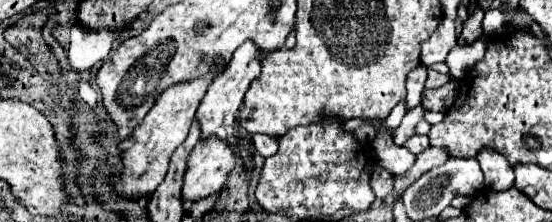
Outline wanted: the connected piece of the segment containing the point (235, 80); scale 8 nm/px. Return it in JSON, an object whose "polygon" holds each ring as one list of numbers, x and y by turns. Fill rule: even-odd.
{"polygon":[[243,43,243,47,239,47,239,51,233,53,231,65,215,75,215,79,209,83,205,97,201,99,201,105,197,109,195,119,199,121,201,127,201,141,207,137,217,137,221,141,229,139,229,127,235,125,235,115,243,105,243,95,247,93,247,87,251,85,251,81,259,75,259,61,265,55,255,55,255,45,253,43]]}

